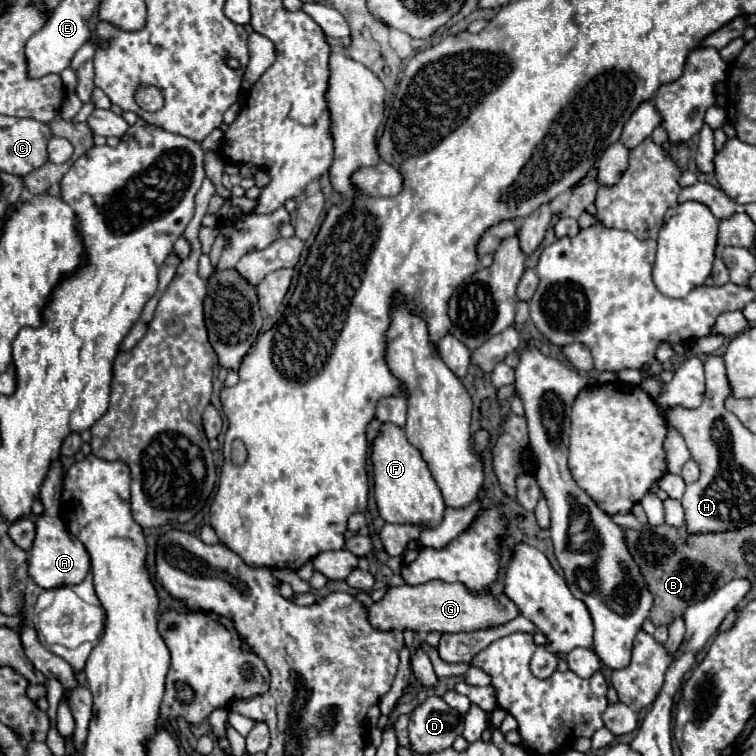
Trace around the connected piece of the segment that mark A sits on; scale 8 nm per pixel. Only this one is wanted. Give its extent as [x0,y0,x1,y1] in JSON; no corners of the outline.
[29,462,91,588]

